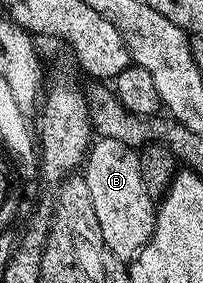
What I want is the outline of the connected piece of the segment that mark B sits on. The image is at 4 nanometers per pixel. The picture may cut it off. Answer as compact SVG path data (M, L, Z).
M95 138L84 160L84 178L88 194L92 197L92 209L96 209L96 221L100 221L100 233L104 233L104 245L123 261L132 261L144 249L154 232L155 200L140 181L138 151L124 145L124 141Z

